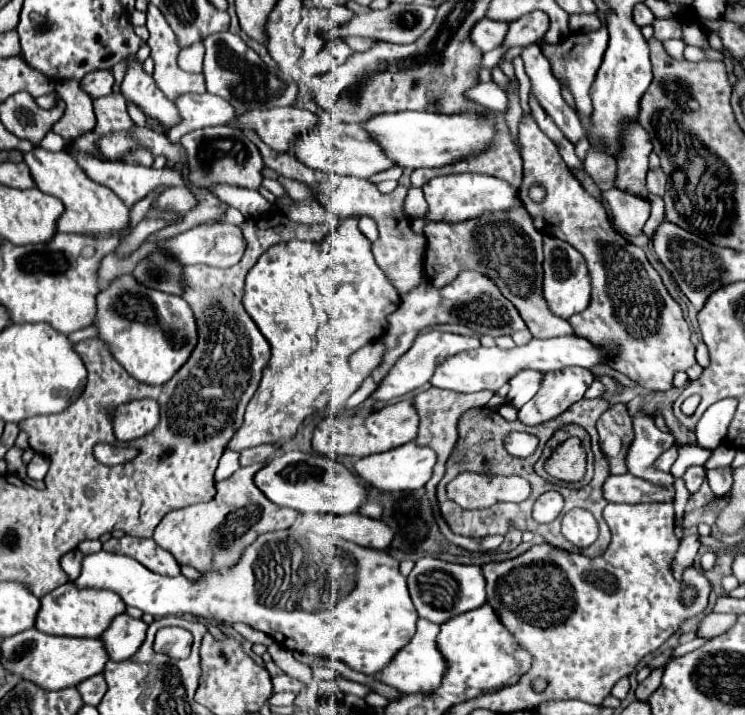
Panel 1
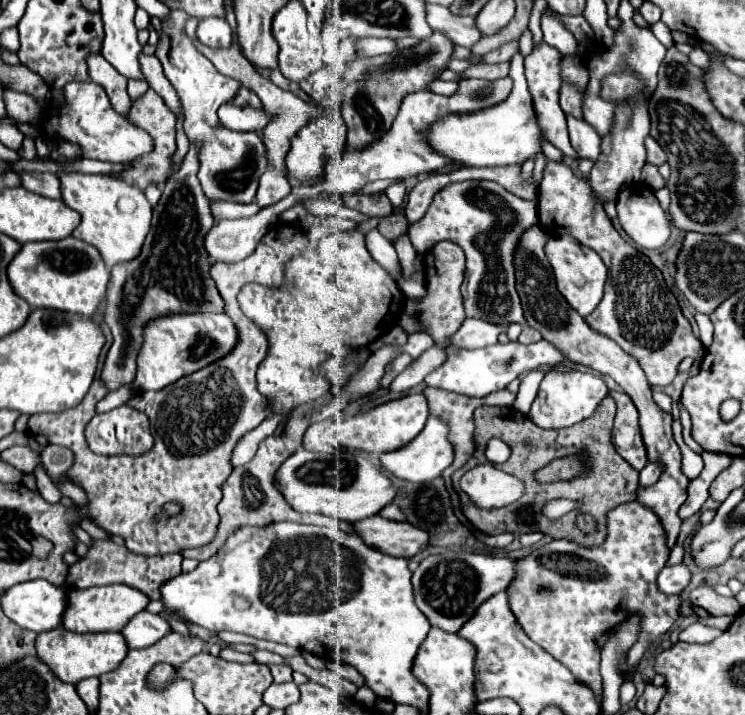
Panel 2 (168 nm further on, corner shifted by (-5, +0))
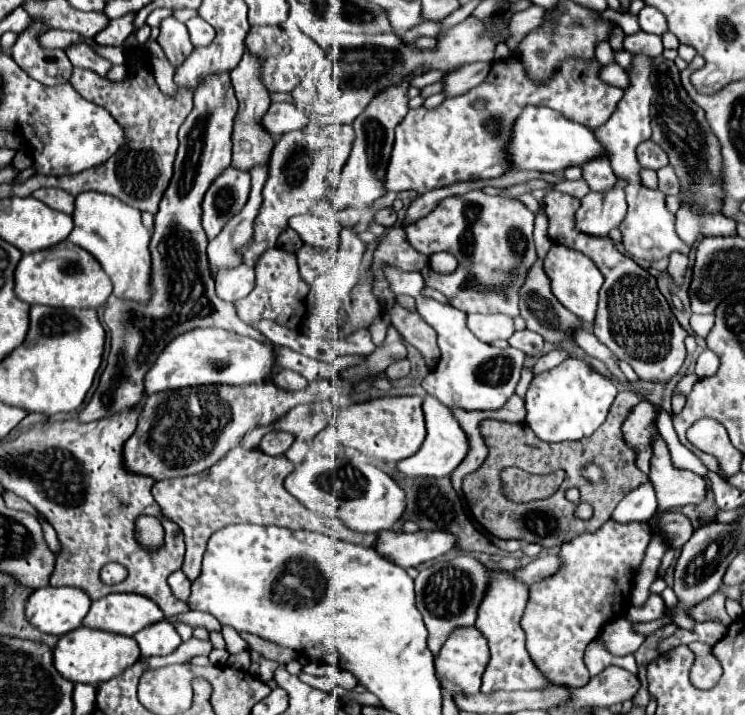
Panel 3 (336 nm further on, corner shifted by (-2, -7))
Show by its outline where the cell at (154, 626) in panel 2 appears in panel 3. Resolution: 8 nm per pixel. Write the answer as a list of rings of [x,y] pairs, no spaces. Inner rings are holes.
[[[165,620],[143,628],[133,638],[137,640],[143,656],[167,656],[167,654],[175,652],[177,646],[181,644],[181,636]]]

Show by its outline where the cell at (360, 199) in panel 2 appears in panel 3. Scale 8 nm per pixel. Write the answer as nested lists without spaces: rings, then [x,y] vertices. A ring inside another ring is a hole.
[[[383,208],[375,214],[375,222],[385,226],[385,228],[393,228],[395,222],[397,222],[397,214],[393,212],[393,208]]]

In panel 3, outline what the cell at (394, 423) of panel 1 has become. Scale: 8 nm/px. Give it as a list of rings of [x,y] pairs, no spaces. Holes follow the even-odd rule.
[[[385,396],[351,404],[339,410],[331,424],[335,426],[343,446],[361,450],[385,462],[399,462],[413,456],[425,440],[425,418],[419,396]]]

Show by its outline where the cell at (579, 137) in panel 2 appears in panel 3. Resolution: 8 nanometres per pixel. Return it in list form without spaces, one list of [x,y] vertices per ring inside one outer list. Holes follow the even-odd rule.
[[[593,160],[593,164],[585,164],[583,180],[595,192],[607,192],[617,182],[617,178],[613,176],[613,170],[609,166],[609,160]]]

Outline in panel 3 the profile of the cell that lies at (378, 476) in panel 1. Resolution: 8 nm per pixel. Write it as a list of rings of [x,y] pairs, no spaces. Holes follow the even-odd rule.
[[[431,394],[425,396],[423,412],[427,420],[427,438],[419,448],[419,452],[413,454],[411,458],[401,460],[397,468],[407,476],[449,476],[469,454],[469,440],[463,428],[459,426],[457,418],[453,416],[453,412],[447,406],[443,406],[435,396]]]

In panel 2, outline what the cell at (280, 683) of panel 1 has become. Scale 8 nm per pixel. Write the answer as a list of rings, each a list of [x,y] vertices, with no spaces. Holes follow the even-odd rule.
[[[270,665],[272,669],[272,677],[274,677],[274,683],[288,683],[292,681],[292,669],[286,667],[286,665]]]

